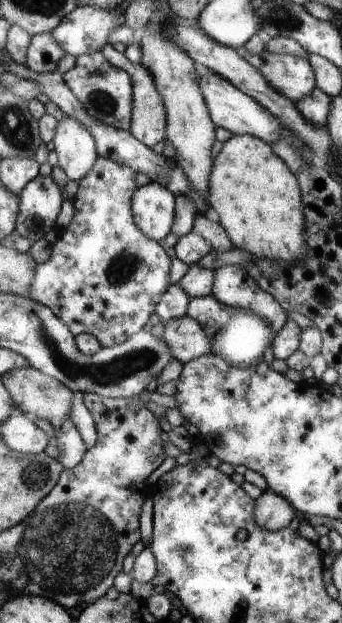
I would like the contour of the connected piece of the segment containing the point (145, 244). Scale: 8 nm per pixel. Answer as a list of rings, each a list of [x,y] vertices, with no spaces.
[[[98,156],[94,169],[79,182],[77,193],[71,200],[74,205],[74,216],[71,222],[66,228],[58,231],[57,241],[51,244],[51,255],[49,259],[44,263],[37,264],[34,281],[30,283],[30,290],[28,291],[28,295],[31,299],[51,308],[51,311],[54,311],[55,315],[59,316],[59,319],[67,324],[67,327],[70,328],[74,336],[78,336],[79,334],[91,334],[99,340],[102,347],[106,348],[118,346],[120,343],[126,342],[127,338],[131,338],[133,333],[139,333],[141,329],[147,325],[147,321],[151,319],[151,315],[155,313],[155,307],[158,307],[158,303],[161,301],[159,297],[162,297],[162,295],[166,293],[167,288],[171,285],[169,268],[172,259],[167,255],[166,247],[148,237],[138,227],[135,221],[132,199],[139,189],[135,182],[136,174],[133,168],[127,167],[127,164],[120,164],[115,160]]]

